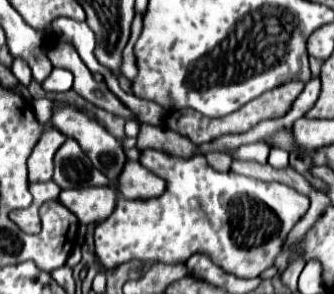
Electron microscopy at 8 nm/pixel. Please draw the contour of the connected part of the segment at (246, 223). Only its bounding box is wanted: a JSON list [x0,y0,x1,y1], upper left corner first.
[96,149,310,277]

